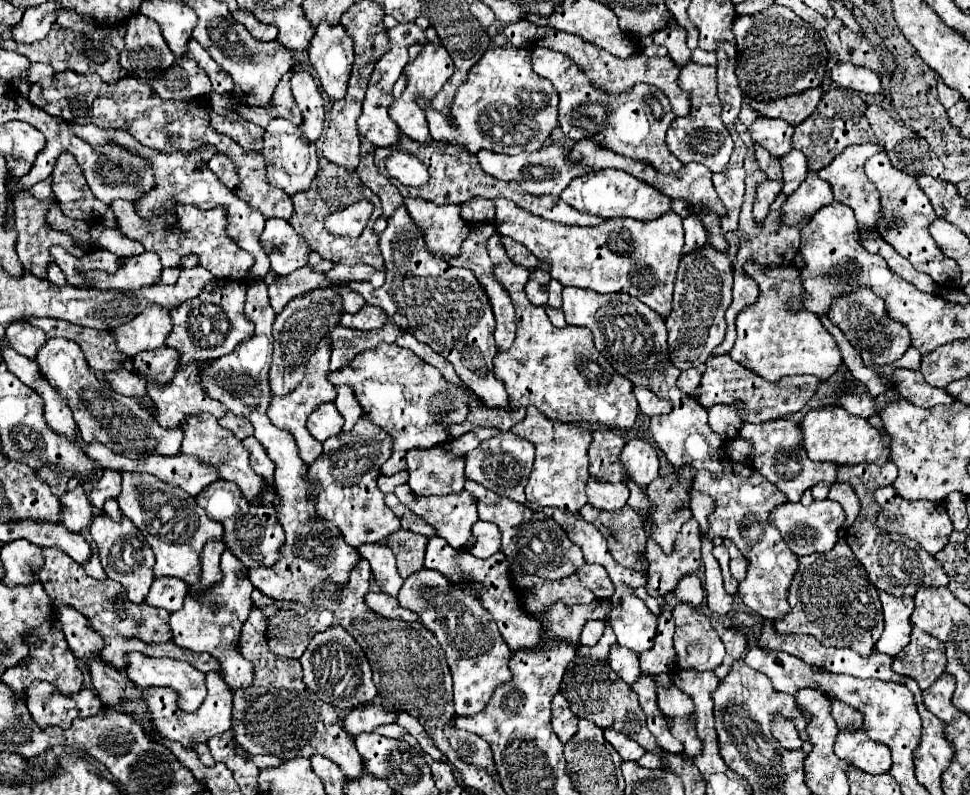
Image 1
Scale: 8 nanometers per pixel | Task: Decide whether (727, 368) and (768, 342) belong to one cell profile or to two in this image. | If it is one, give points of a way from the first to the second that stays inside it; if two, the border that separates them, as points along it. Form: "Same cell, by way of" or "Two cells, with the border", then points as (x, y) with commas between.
Two cells, with the border (729, 354), (731, 359), (752, 369), (757, 375), (760, 375), (767, 381), (775, 382), (779, 381), (781, 377), (807, 374), (814, 375), (822, 382)

